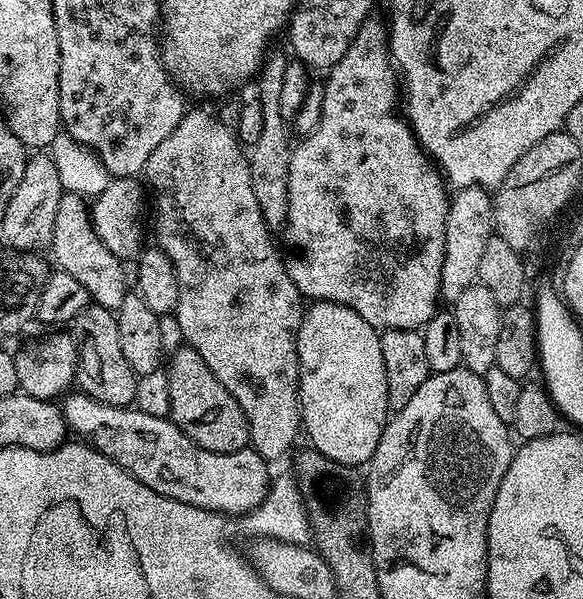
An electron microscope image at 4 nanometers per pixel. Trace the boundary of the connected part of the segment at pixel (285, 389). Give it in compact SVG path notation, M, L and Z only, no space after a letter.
M199 108L193 109L192 112L190 109L184 111L177 130L173 130L173 134L169 134L169 138L165 138L165 142L161 142L161 146L157 146L157 150L153 150L153 154L149 154L142 175L147 176L147 182L145 180L146 187L148 189L150 189L149 187L155 188L154 243L167 255L175 271L177 306L173 313L173 319L179 323L180 334L187 339L184 340L186 347L197 350L197 354L201 354L205 366L209 366L209 370L213 370L217 382L221 382L221 386L225 386L225 390L229 390L229 394L233 394L237 406L241 406L241 410L247 419L247 439L250 447L254 448L255 453L263 457L264 460L274 462L278 456L283 456L290 450L295 435L300 435L301 432L299 418L299 359L295 356L295 334L299 330L299 321L301 319L301 307L299 308L301 297L287 276L287 269L280 253L278 256L275 253L274 246L271 245L272 233L269 231L267 223L263 221L261 208L257 202L257 194L253 194L244 145L240 144L238 135L232 129L225 127L221 123L218 115L211 113L210 116L209 113L202 112Z

